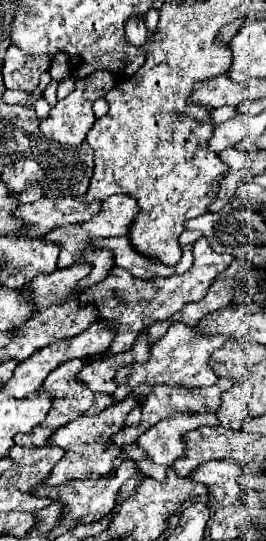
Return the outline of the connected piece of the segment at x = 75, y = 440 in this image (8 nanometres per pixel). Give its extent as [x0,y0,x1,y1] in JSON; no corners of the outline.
[42,395,138,485]

